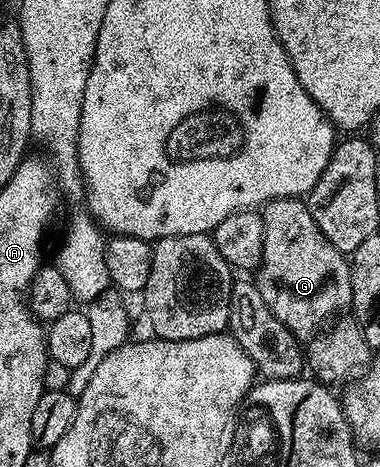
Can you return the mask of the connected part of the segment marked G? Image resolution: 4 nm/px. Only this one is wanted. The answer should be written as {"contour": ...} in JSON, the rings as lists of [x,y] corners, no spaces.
{"contour":[[[303,198],[275,199],[273,203],[264,204],[262,214],[264,244],[262,245],[262,261],[254,275],[256,288],[258,293],[262,293],[262,301],[270,305],[270,313],[274,313],[274,317],[278,317],[278,321],[282,321],[286,329],[290,329],[292,334],[301,341],[311,340],[333,316],[347,312],[351,308],[352,269],[349,260],[345,252],[339,251],[337,247],[330,245],[330,241],[326,241],[322,229],[318,229],[307,202]]]}

